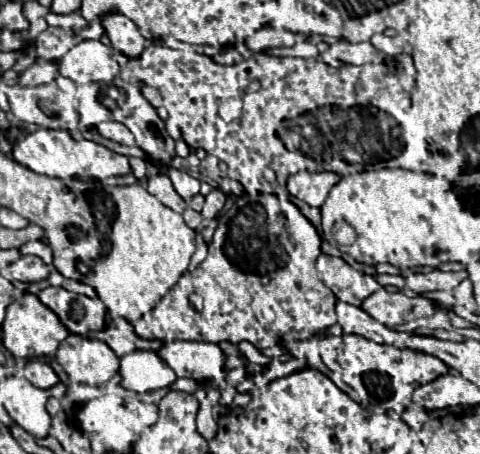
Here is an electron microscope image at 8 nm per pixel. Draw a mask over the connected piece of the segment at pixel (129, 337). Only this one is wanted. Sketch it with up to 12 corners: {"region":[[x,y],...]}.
{"region":[[122,317],[94,335],[116,355],[136,351],[138,335]]}

